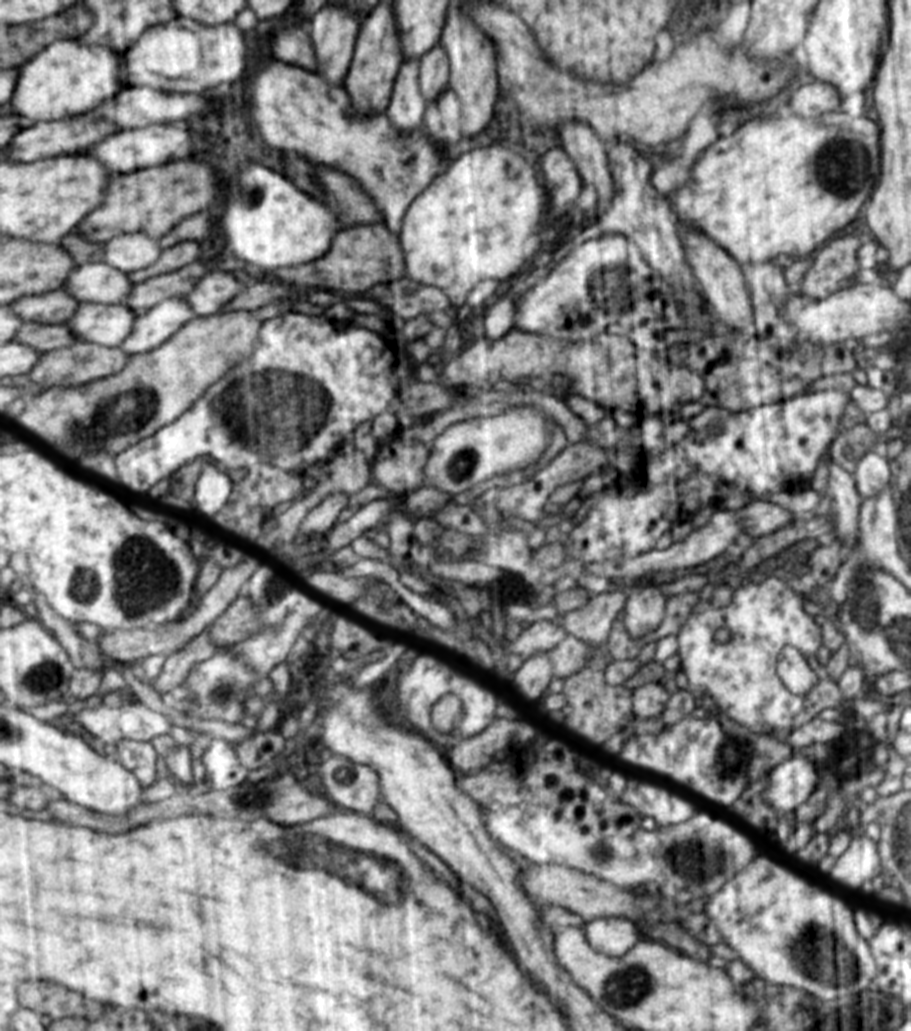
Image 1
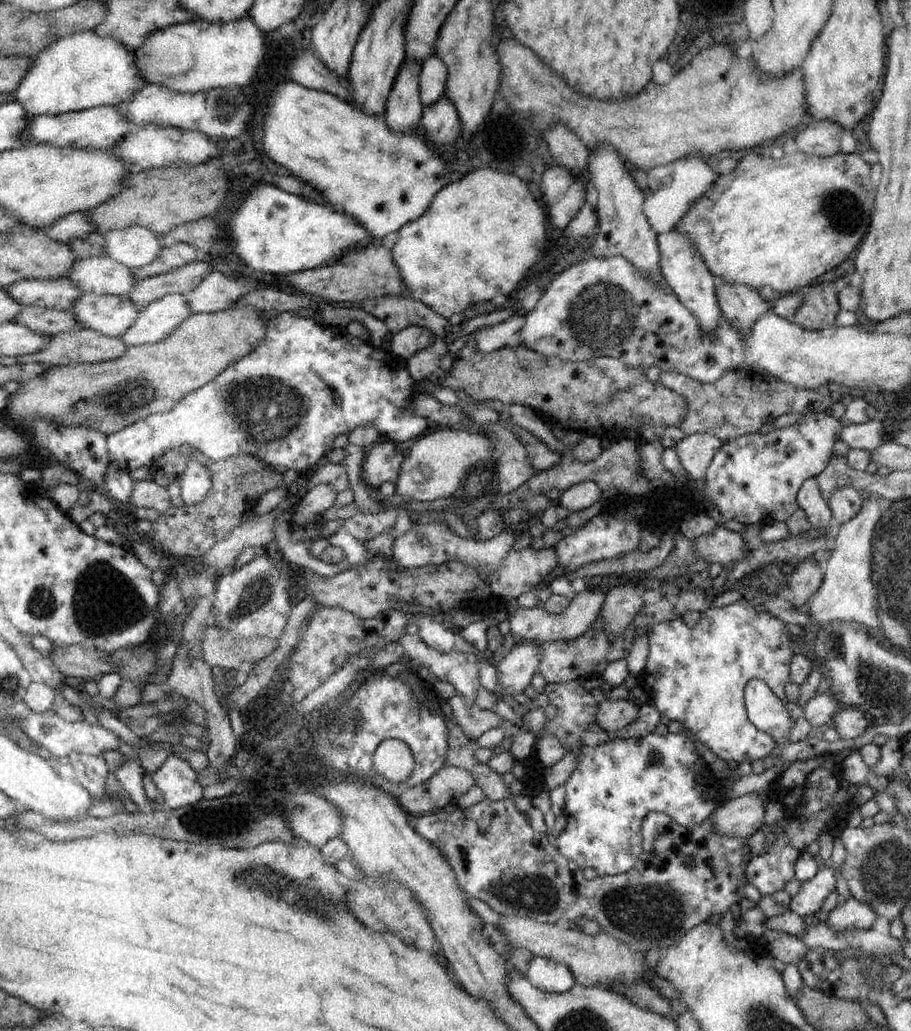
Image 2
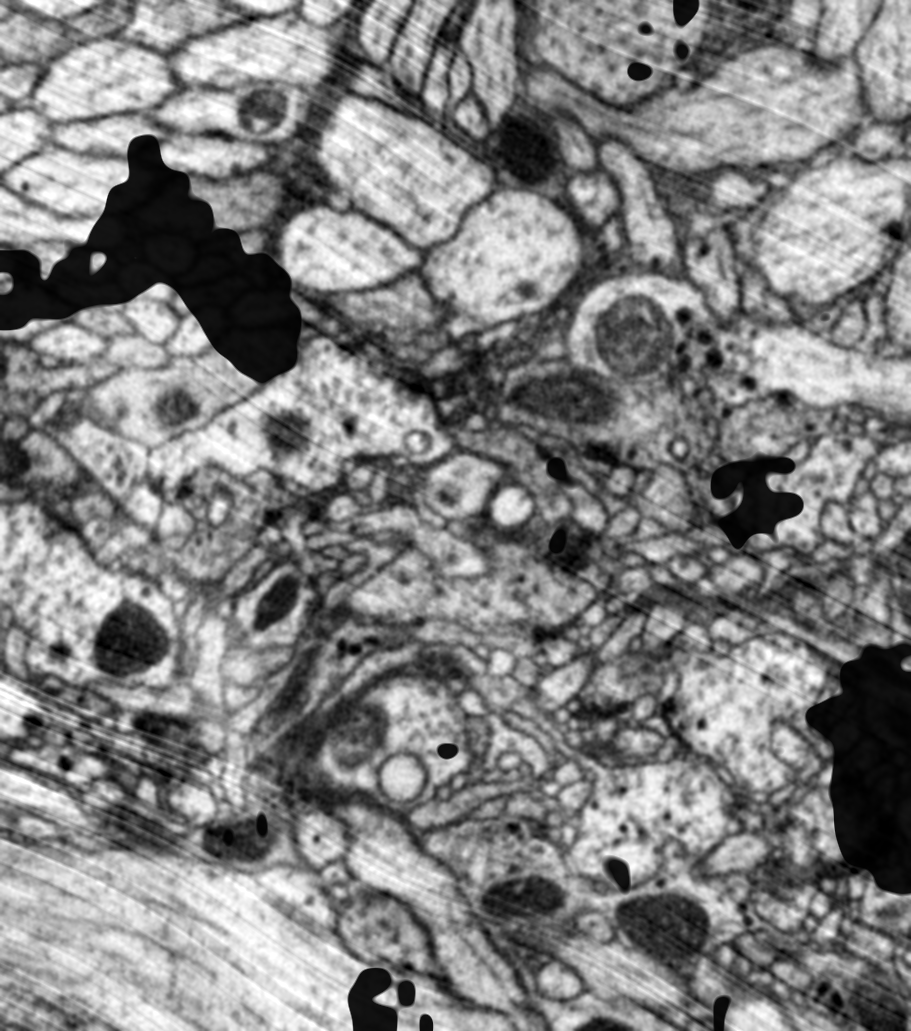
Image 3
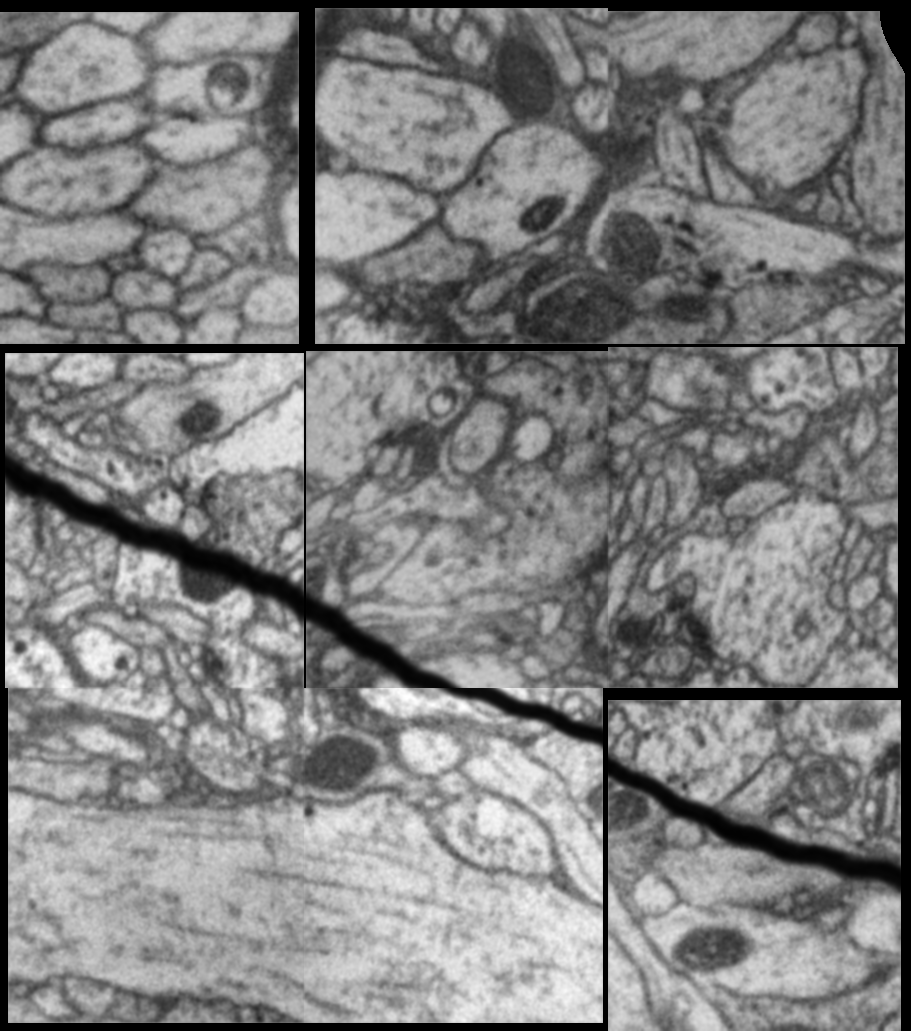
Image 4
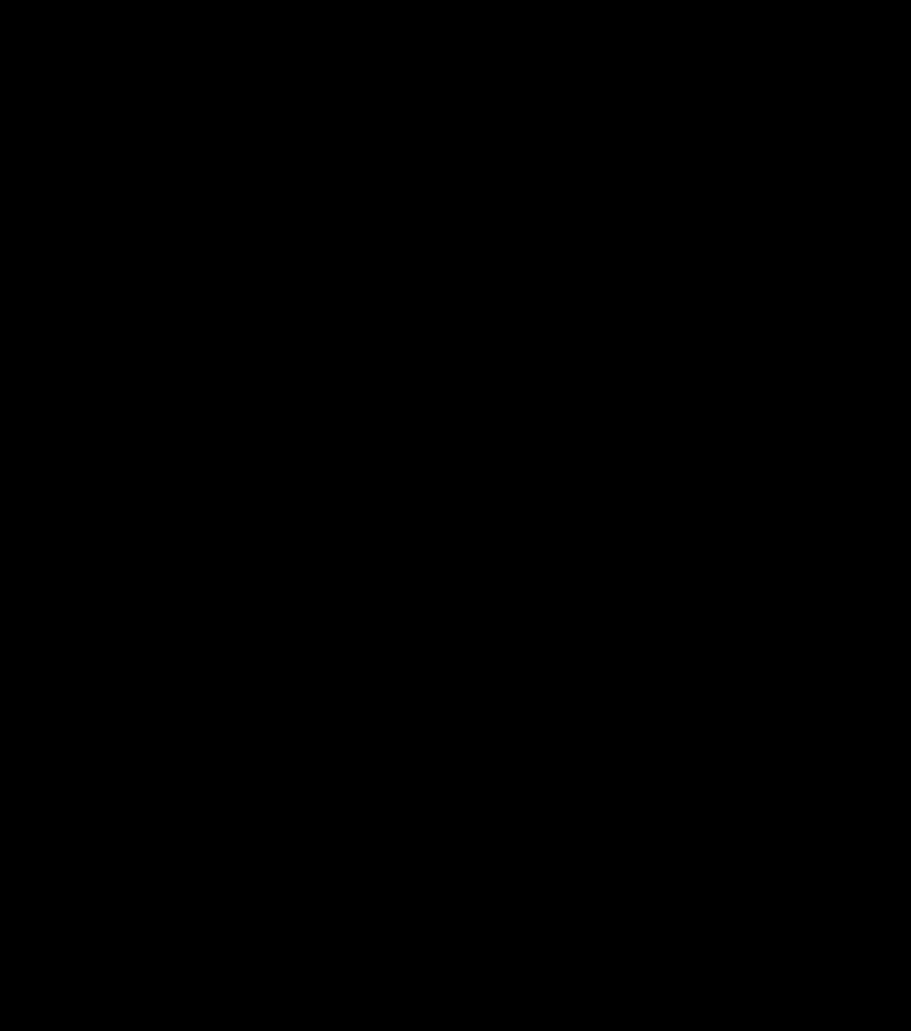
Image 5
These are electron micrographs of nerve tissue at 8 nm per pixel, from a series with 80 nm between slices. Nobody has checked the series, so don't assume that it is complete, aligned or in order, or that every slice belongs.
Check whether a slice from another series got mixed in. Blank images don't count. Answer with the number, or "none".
none

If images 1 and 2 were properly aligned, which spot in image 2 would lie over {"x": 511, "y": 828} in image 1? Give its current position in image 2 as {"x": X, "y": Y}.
{"x": 454, "y": 868}

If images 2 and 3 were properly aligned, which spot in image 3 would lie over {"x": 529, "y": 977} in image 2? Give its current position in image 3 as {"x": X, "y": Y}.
{"x": 532, "y": 984}

